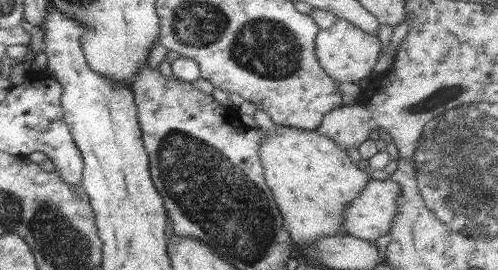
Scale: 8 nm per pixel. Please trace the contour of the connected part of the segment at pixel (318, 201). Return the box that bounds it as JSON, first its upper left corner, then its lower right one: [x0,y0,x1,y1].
[258,126,371,247]

